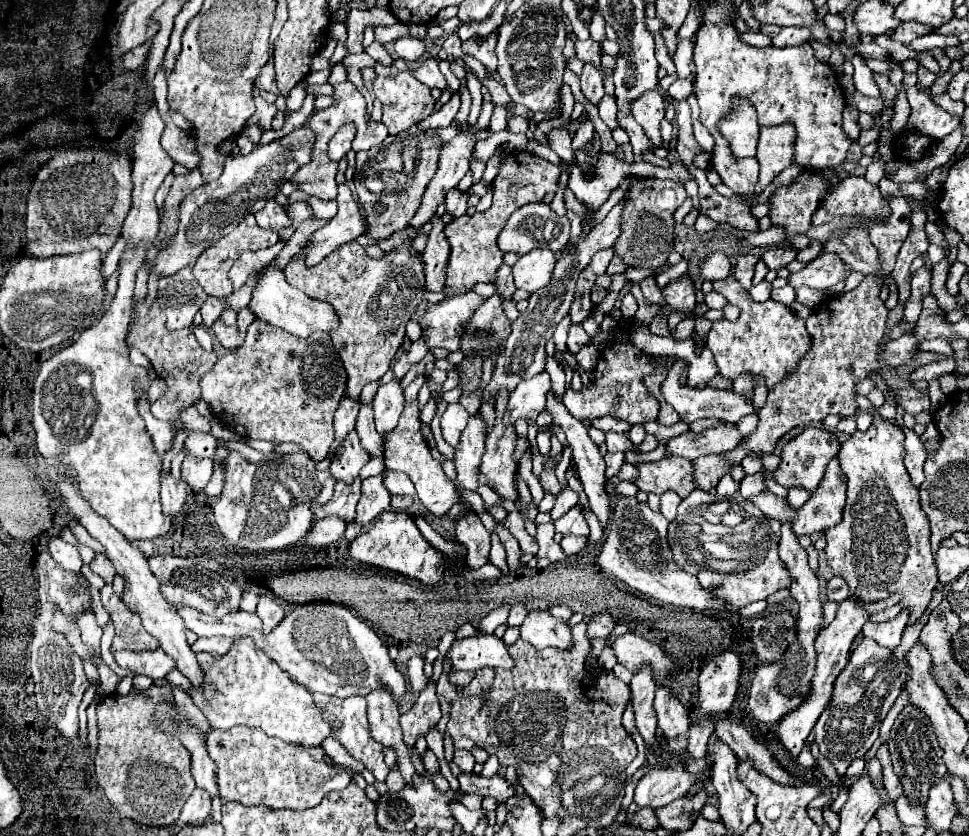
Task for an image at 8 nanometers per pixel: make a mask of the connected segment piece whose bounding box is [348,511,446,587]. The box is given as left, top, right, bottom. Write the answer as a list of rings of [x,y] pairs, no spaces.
[[[400,511],[380,513],[368,531],[360,533],[354,541],[350,541],[348,551],[356,563],[374,565],[374,567],[382,567],[386,571],[402,573],[408,579],[418,579],[418,583],[424,587],[434,587],[442,579],[444,569],[446,569],[444,555],[440,551],[436,551],[422,537],[414,519],[408,513],[400,513]]]

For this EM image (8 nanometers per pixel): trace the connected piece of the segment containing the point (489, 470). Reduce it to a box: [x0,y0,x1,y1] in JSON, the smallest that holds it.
[480,389,518,499]

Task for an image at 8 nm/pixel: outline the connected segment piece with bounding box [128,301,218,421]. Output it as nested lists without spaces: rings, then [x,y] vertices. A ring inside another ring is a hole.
[[[154,301],[150,305],[150,311],[146,317],[136,319],[136,325],[132,327],[132,331],[128,335],[128,345],[130,343],[134,347],[138,347],[150,359],[158,377],[162,377],[166,381],[166,393],[154,401],[152,415],[156,419],[176,421],[176,417],[180,417],[182,409],[192,407],[200,399],[200,385],[198,383],[200,383],[200,377],[204,377],[204,373],[208,373],[212,369],[214,361],[218,359],[216,349],[212,349],[212,351],[200,349],[200,345],[190,329],[168,331],[166,317],[164,317],[164,311],[160,309],[158,301]]]

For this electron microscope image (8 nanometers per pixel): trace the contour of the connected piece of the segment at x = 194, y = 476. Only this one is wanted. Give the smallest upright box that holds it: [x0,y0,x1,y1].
[182,457,212,491]

